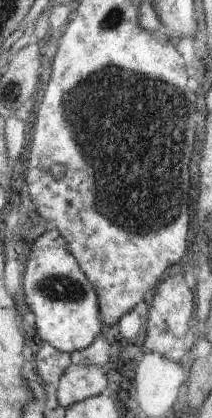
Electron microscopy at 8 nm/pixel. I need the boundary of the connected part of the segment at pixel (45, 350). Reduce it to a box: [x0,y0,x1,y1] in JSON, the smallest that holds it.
[33,342,71,384]

